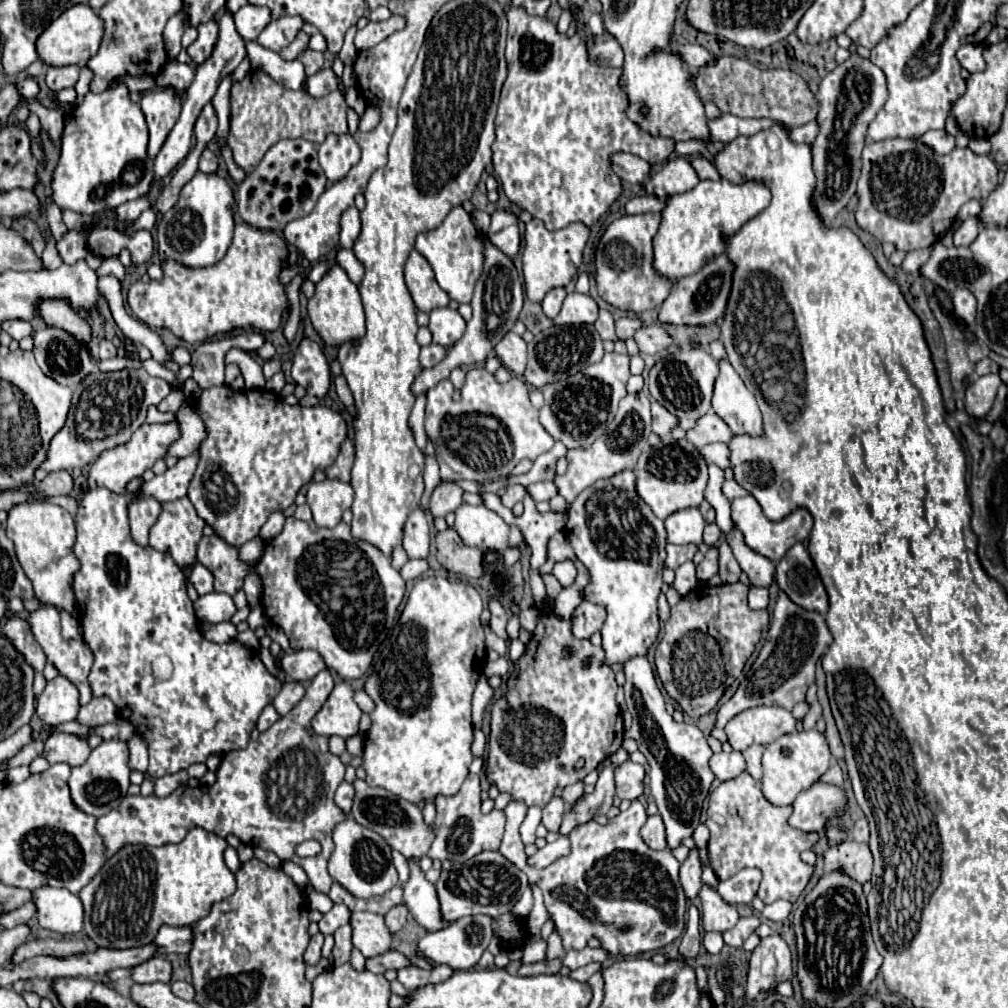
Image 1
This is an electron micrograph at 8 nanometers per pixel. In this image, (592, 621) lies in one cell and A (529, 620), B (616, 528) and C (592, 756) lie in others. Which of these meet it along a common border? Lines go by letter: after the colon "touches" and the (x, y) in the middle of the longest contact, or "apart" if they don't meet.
A: apart
B: touches (601, 606)
C: touches (576, 636)

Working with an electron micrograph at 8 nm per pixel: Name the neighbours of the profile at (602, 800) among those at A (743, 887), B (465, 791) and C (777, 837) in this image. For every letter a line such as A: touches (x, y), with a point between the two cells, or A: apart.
A: apart
B: apart
C: apart

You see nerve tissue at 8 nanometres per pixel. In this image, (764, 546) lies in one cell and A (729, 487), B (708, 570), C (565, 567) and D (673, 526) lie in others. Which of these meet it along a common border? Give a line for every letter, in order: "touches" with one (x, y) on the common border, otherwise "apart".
A: touches (739, 497)
B: apart
C: apart
D: apart

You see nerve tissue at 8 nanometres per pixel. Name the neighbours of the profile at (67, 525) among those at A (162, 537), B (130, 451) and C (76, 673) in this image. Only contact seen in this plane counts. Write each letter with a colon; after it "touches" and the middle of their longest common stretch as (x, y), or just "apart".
A: apart
B: apart
C: touches (50, 604)

